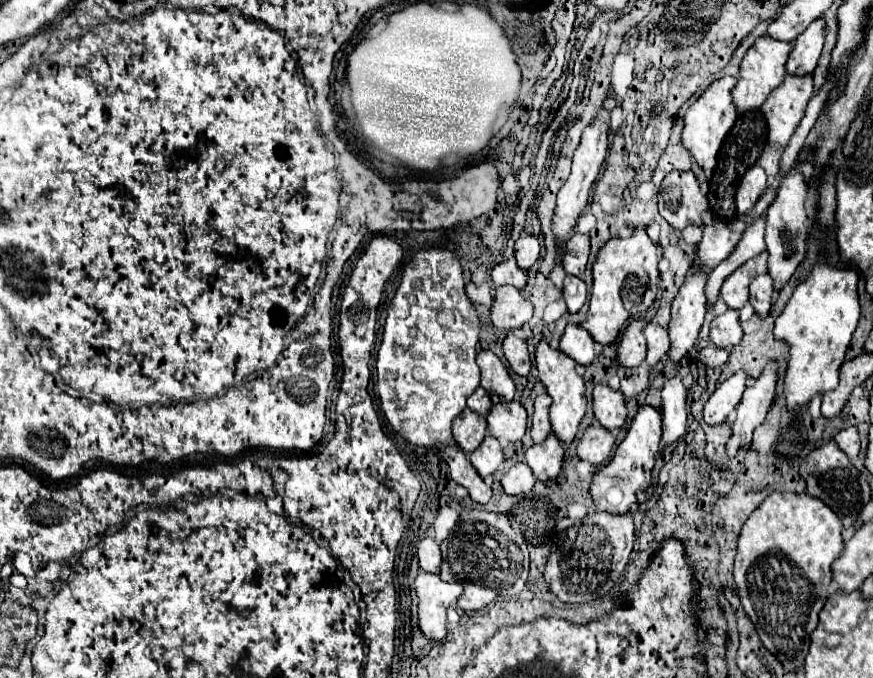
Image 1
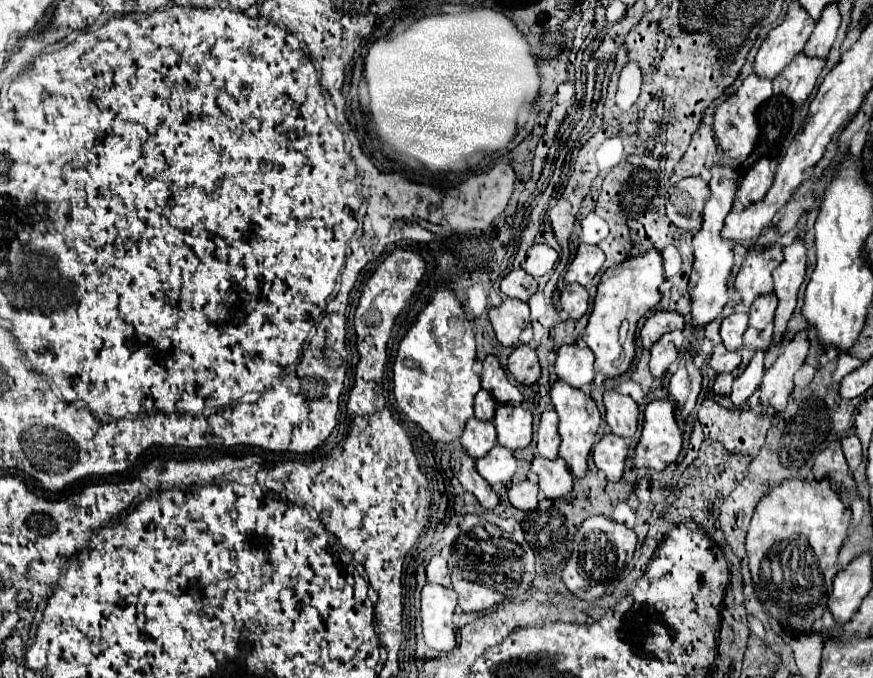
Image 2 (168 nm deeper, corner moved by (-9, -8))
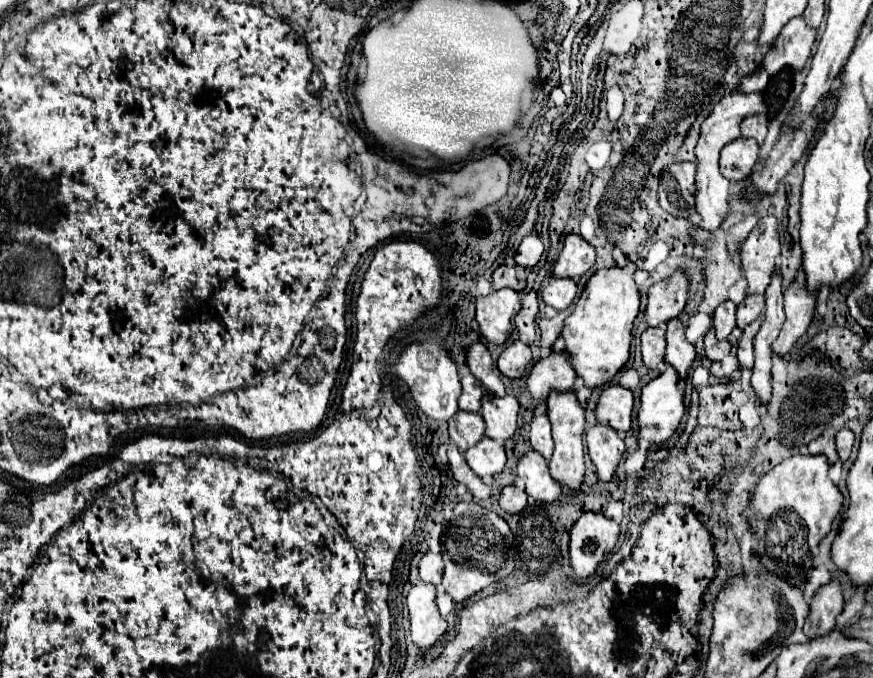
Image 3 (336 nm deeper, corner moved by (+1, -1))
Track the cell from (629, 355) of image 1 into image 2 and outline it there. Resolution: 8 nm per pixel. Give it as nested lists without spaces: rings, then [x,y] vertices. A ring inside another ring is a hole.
[[[660,310],[660,312],[654,312],[644,328],[640,330],[640,340],[642,340],[642,348],[644,350],[650,350],[652,344],[664,336],[666,332],[672,332],[672,330],[682,330],[684,328],[684,318],[676,312],[670,312],[670,310]]]

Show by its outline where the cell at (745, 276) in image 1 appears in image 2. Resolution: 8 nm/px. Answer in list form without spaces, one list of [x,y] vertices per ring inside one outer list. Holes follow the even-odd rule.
[[[774,244],[772,248],[762,248],[762,246],[756,246],[754,252],[750,252],[734,280],[734,288],[736,292],[742,296],[742,302],[744,306],[750,306],[754,302],[756,296],[760,294],[766,294],[766,292],[772,292],[772,270],[782,262],[782,246],[780,244]]]

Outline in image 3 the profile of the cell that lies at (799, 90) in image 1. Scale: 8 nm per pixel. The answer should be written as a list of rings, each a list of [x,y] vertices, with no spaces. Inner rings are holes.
[[[802,15],[790,19],[790,23],[784,27],[784,31],[780,31],[780,37],[768,51],[764,59],[764,69],[770,75],[776,75],[784,67],[800,71],[812,53],[814,39],[816,39],[816,29],[808,27]]]

